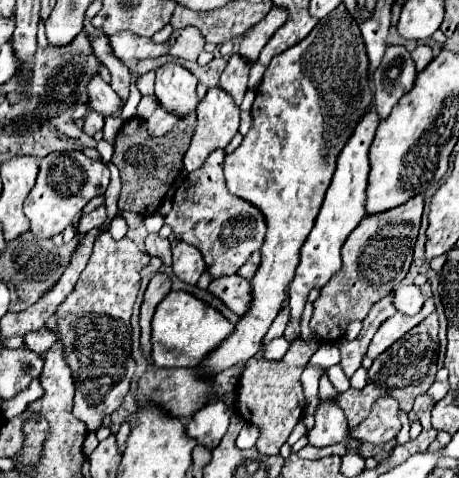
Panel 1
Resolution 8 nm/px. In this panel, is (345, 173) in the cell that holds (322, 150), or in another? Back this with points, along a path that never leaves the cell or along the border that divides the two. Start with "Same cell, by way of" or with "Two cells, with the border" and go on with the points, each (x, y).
Two cells, with the border (322, 205), (335, 171), (336, 159), (346, 144), (347, 138), (350, 137), (351, 130), (354, 130), (355, 127)

